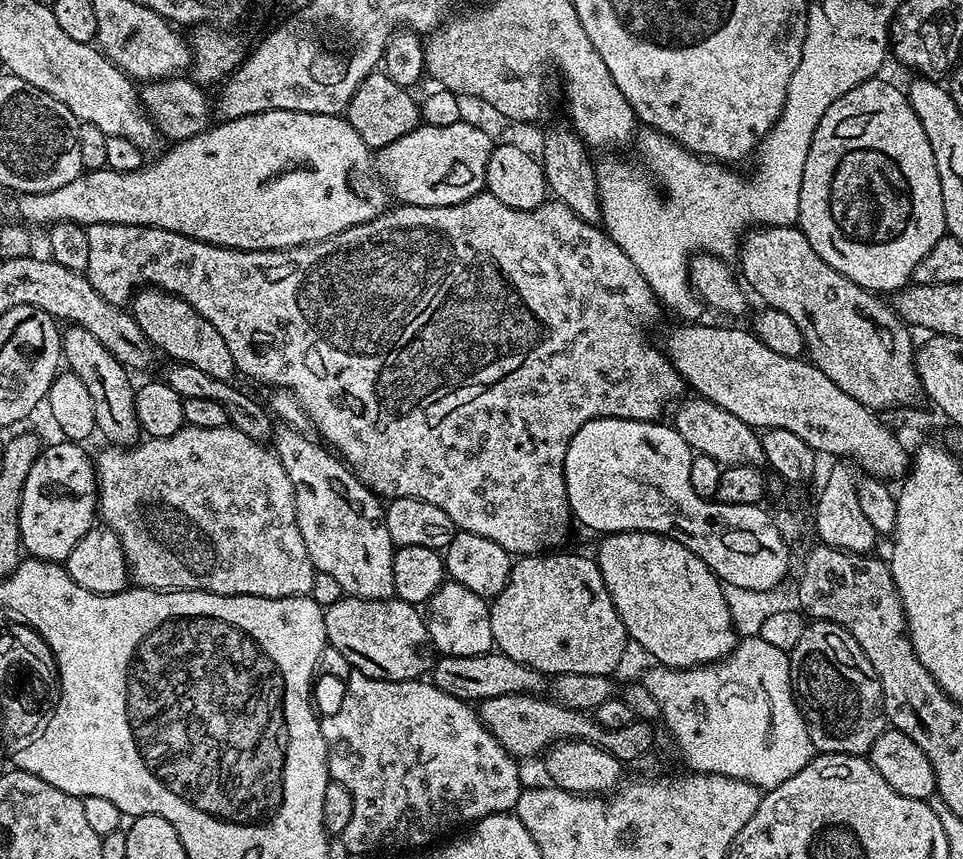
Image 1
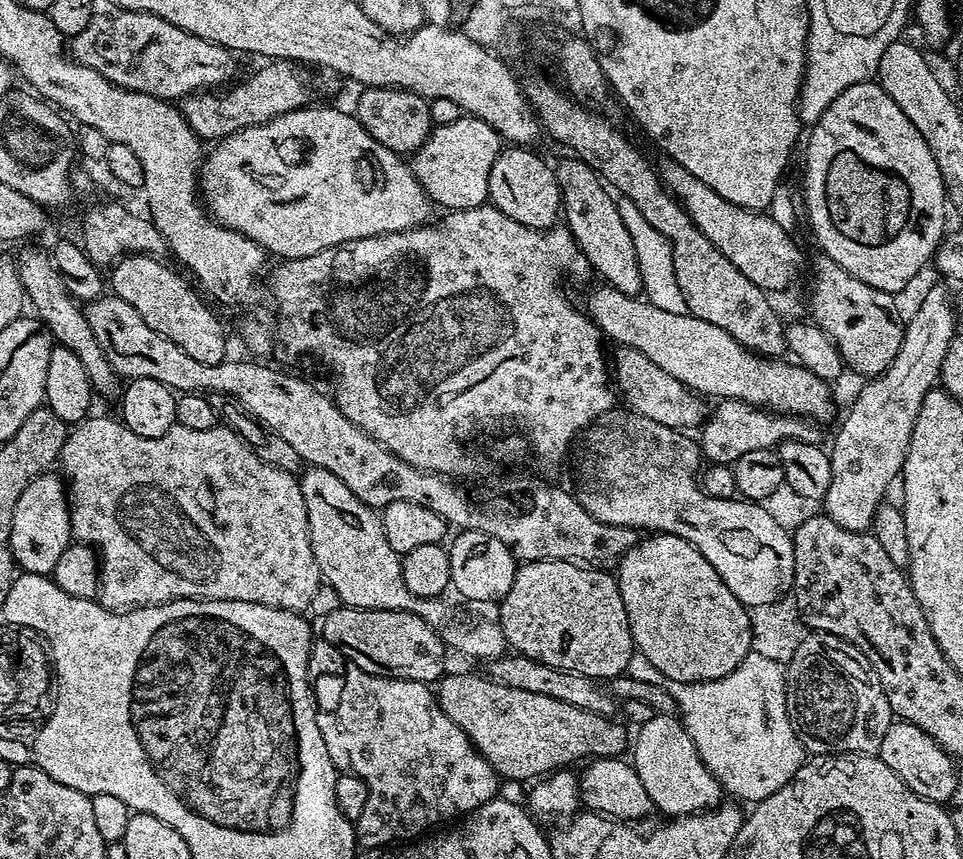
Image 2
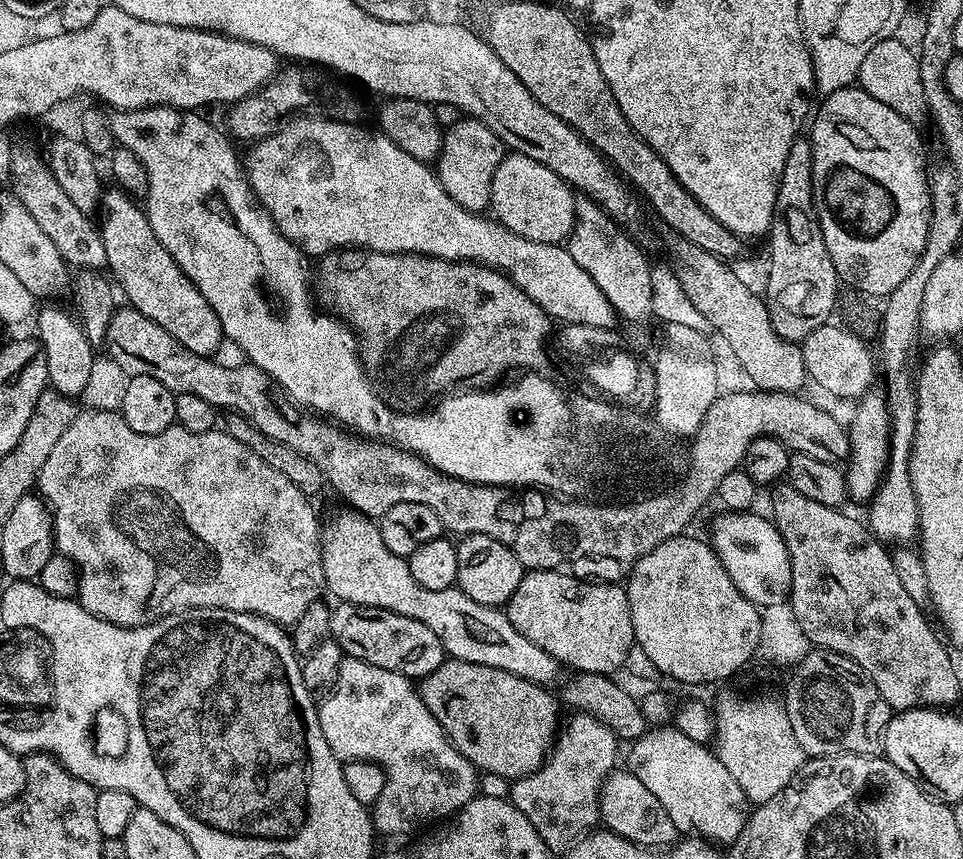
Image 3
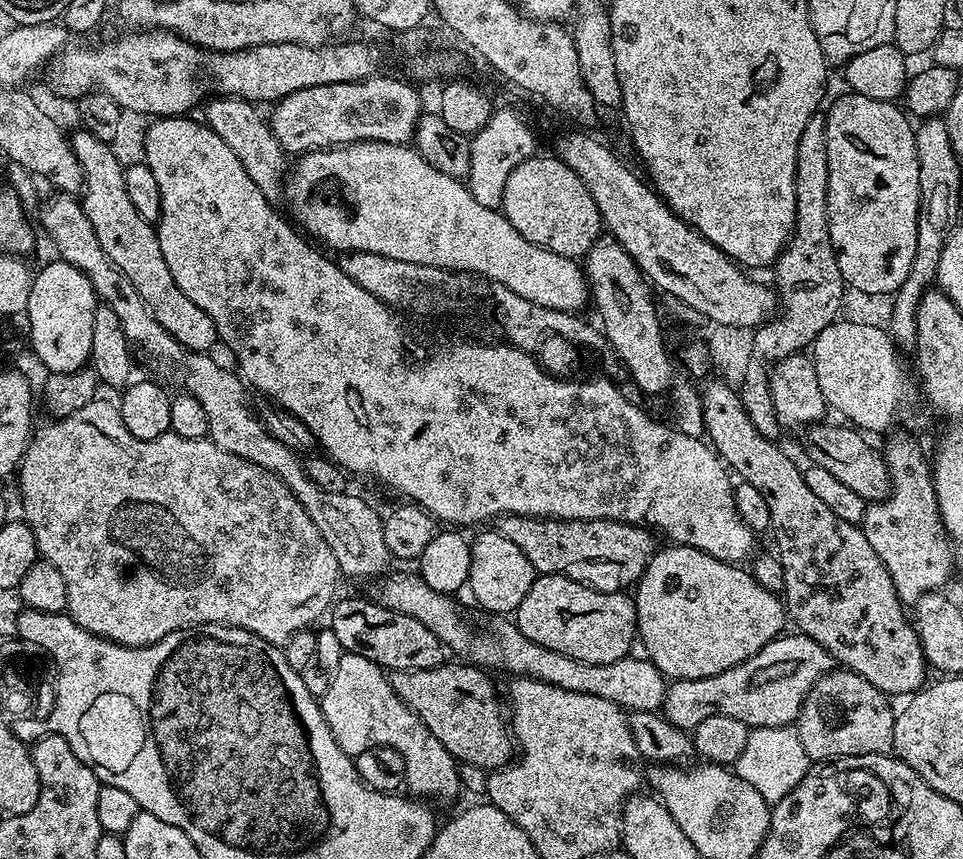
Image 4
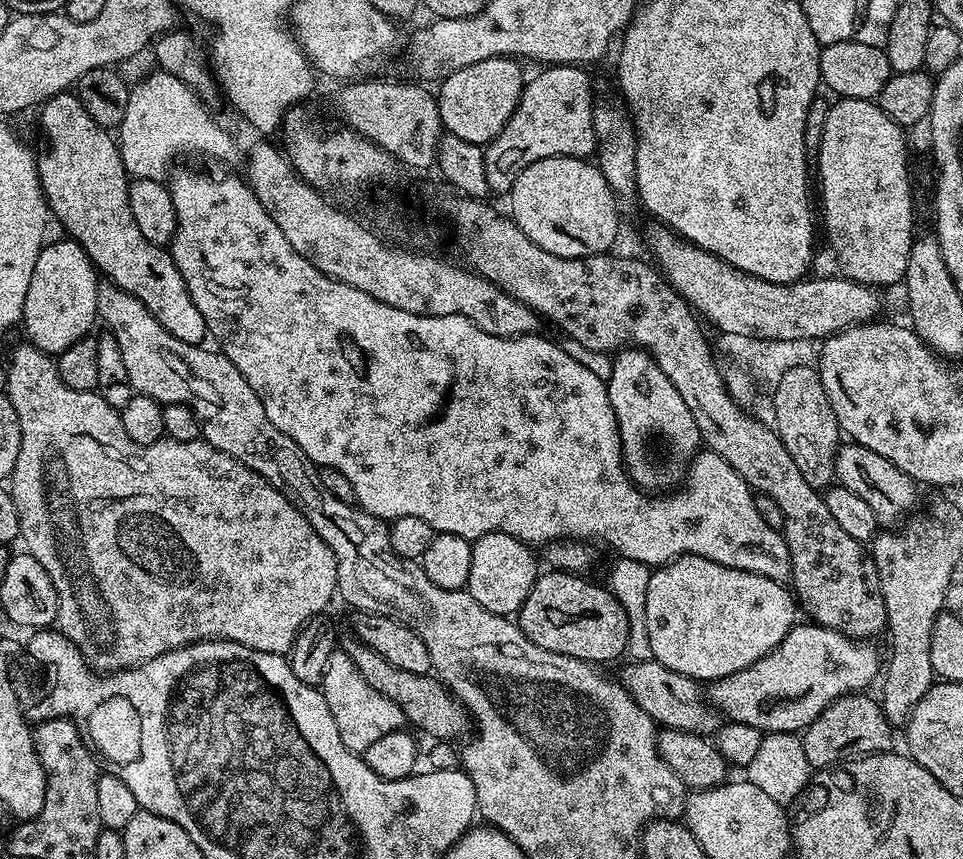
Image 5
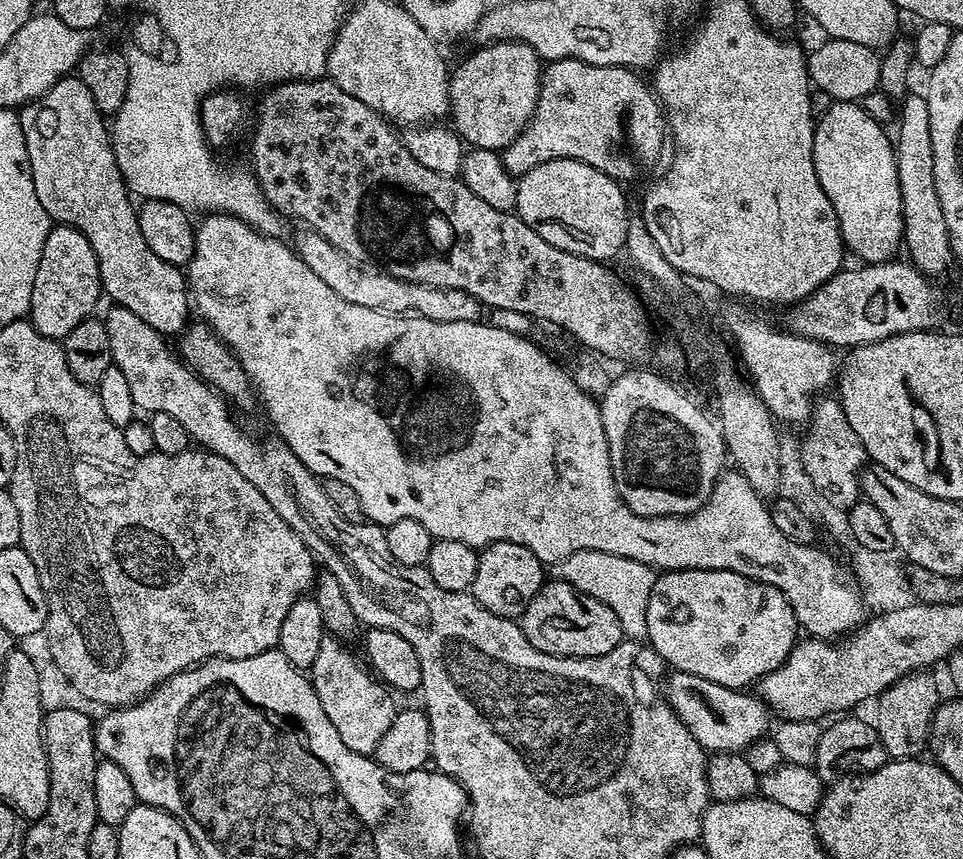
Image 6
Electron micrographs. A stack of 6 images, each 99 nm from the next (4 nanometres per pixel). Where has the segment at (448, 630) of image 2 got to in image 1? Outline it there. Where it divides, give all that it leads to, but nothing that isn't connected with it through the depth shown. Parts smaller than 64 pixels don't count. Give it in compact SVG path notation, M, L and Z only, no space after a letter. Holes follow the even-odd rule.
M291 426L277 427L274 432L274 451L282 462L286 474L290 474L298 514L298 530L302 530L302 542L306 542L306 550L317 573L324 575L325 572L341 588L341 593L350 596L367 600L386 600L395 597L392 565L394 545L390 538L390 530L386 530L385 505L381 497L371 488L367 488L339 455L333 454L323 443L315 444L310 437L303 436L304 434L301 429Z

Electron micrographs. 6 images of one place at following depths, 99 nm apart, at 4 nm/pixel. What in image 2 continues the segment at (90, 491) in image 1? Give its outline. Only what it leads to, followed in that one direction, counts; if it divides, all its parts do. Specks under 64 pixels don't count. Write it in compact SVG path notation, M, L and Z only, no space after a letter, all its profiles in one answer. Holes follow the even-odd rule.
M45 470L22 490L22 498L14 506L14 522L10 526L10 550L21 573L47 576L58 566L62 550L73 543L70 493L65 481L55 471Z

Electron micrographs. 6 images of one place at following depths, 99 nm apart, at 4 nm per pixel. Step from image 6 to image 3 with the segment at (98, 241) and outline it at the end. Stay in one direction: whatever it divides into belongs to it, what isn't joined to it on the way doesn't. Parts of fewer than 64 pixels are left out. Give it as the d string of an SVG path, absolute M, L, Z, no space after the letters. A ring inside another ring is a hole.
M109 187L102 196L104 217L98 220L98 231L102 238L102 246L106 246L106 268L111 279L118 285L119 291L129 305L137 308L150 322L158 322L166 334L178 338L186 350L194 350L199 356L215 357L220 343L225 343L226 337L218 314L202 298L202 294L186 278L186 274L170 258L166 246L158 242L154 230L148 221L148 213L143 207L136 208L137 201L127 192L119 188Z

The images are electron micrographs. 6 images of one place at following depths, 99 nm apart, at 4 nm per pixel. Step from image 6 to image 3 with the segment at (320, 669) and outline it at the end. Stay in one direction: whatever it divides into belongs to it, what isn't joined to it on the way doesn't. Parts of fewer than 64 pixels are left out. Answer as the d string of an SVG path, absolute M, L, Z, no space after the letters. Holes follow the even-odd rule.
M345 656L338 666L336 686L319 701L318 711L322 734L337 760L365 760L382 769L382 794L371 809L373 825L381 837L404 836L423 824L451 818L478 795L478 770L448 741L448 735L438 726L438 718L426 710L426 702L422 702L417 685L409 677Z

